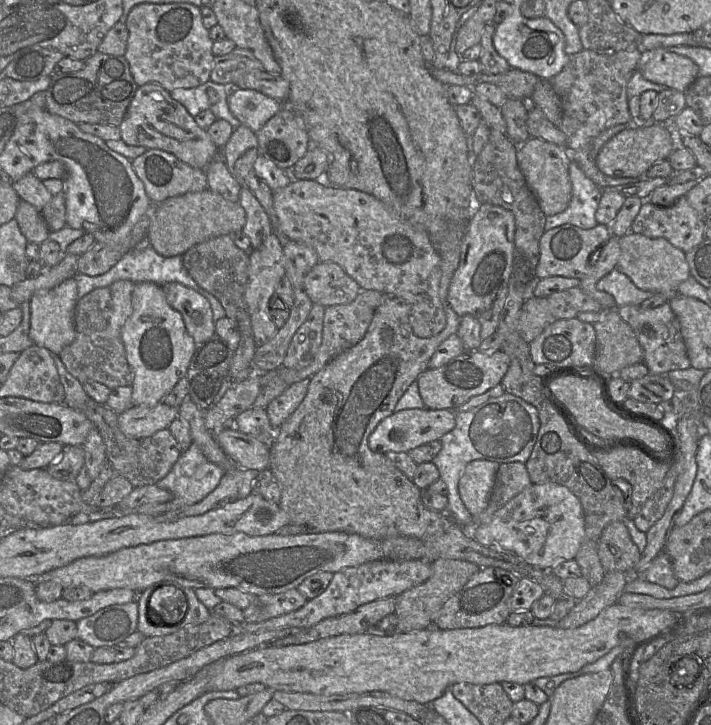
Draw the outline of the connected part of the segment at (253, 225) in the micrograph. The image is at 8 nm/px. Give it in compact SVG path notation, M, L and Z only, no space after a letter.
M241 186L239 201L246 212L246 223L242 232L251 240L252 249L258 248L274 231L272 222L259 200L246 187Z

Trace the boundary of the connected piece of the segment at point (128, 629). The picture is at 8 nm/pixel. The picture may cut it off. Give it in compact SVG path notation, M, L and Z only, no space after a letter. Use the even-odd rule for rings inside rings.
M136 600L112 605L76 622L77 639L94 648L117 646L137 631L138 604Z

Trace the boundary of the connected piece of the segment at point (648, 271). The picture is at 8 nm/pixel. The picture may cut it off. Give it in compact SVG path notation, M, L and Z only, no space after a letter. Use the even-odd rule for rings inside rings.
M629 232L619 238L617 268L641 290L664 296L668 301L678 295L679 285L691 274L685 253L664 238L649 238Z

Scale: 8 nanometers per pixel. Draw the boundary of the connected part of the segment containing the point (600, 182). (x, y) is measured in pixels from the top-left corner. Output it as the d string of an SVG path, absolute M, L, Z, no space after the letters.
M631 120L625 124L617 124L602 131L583 147L569 151L572 159L578 164L584 174L599 187L618 186L627 184L630 177L611 177L602 173L596 165L596 157L602 146L619 132L635 126Z

